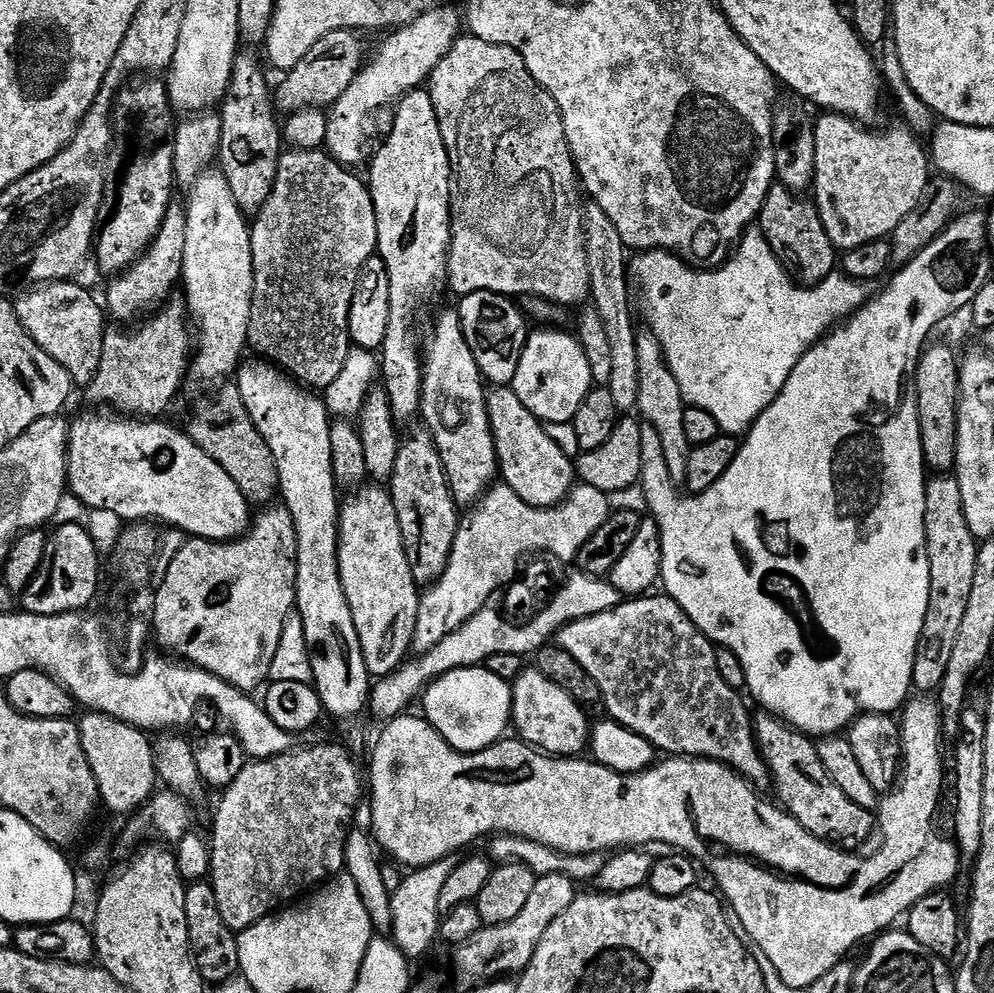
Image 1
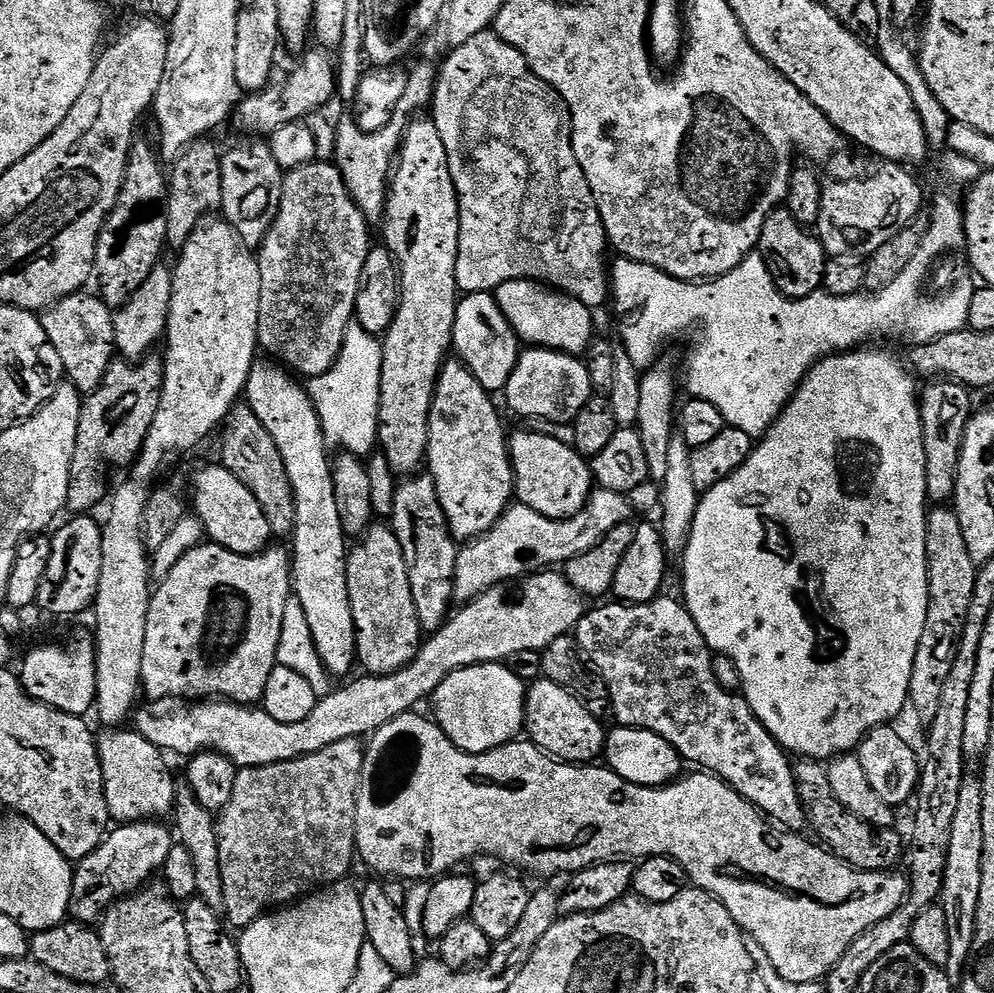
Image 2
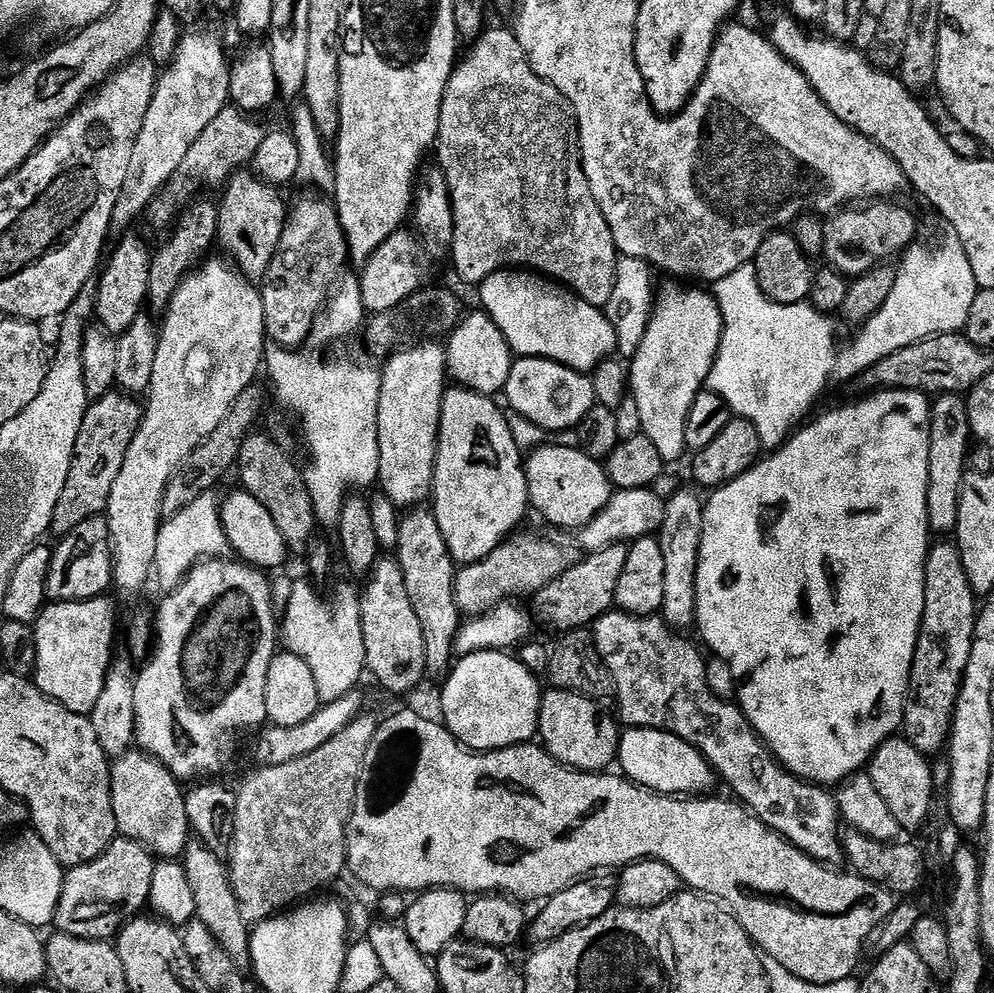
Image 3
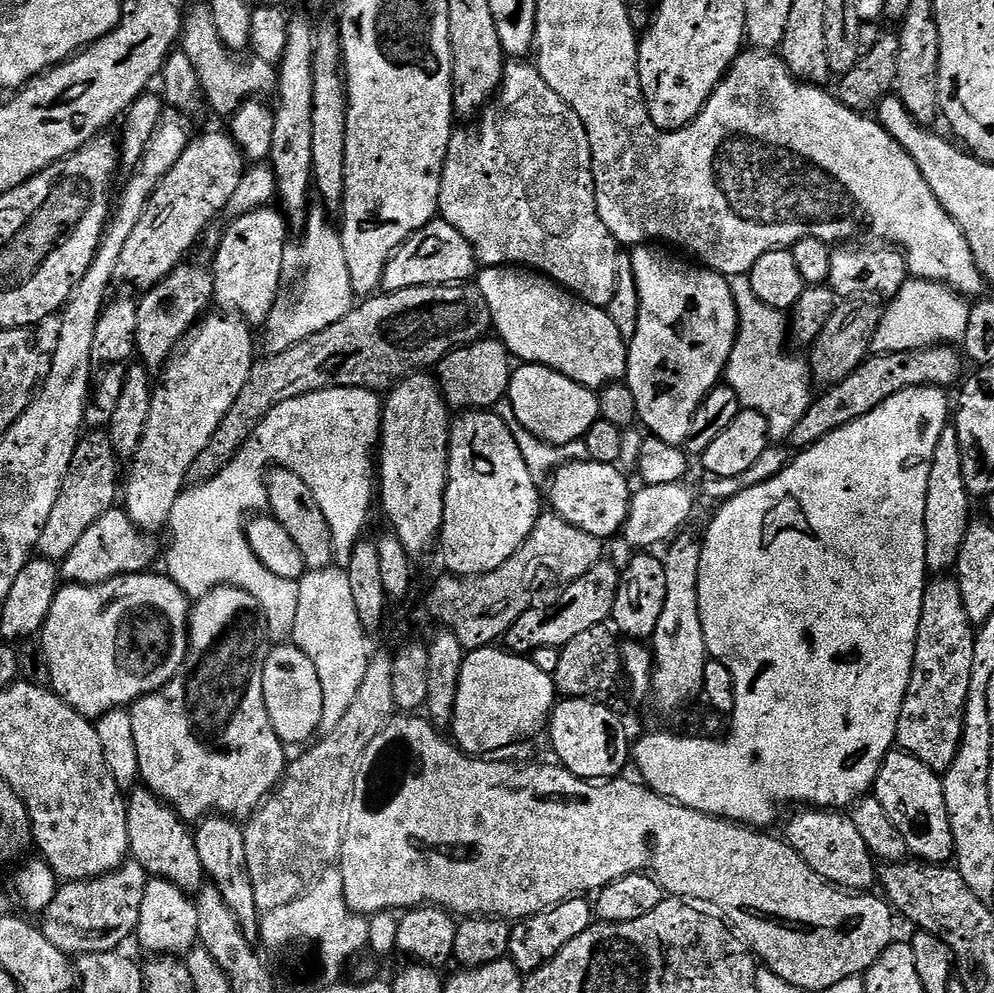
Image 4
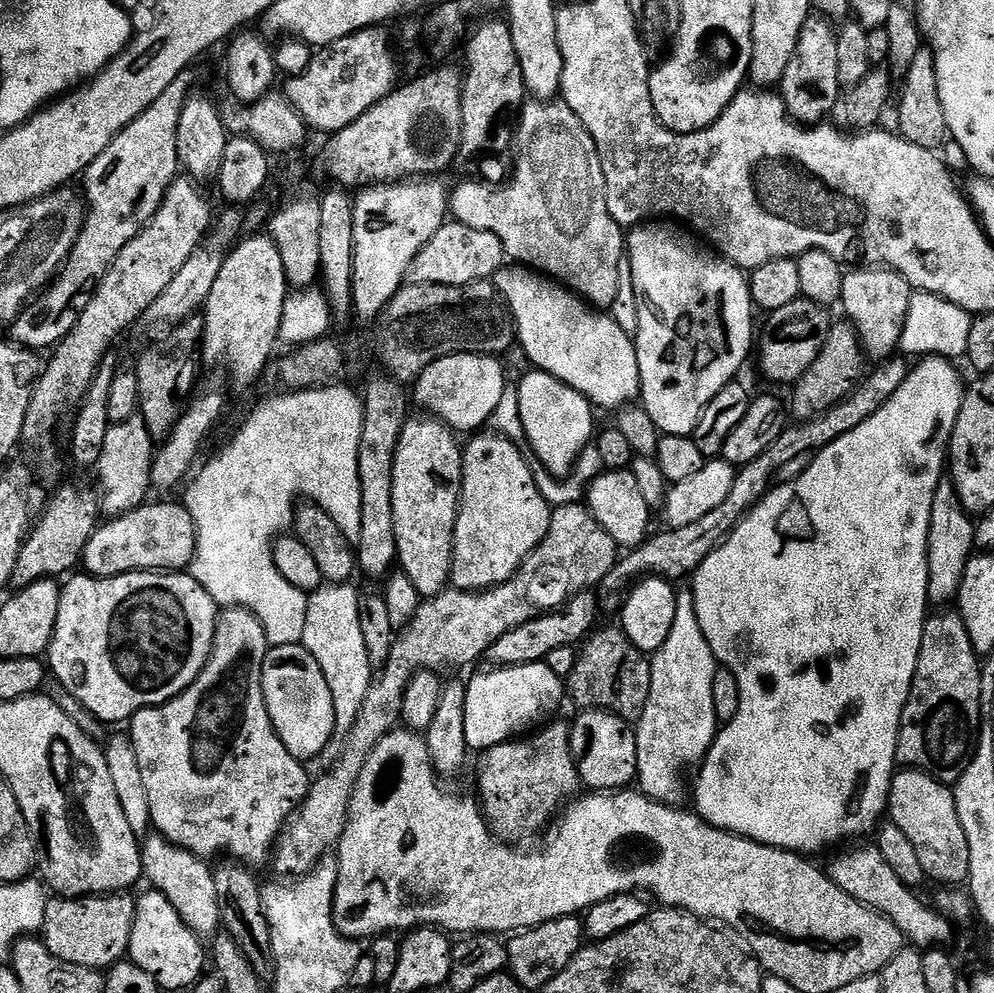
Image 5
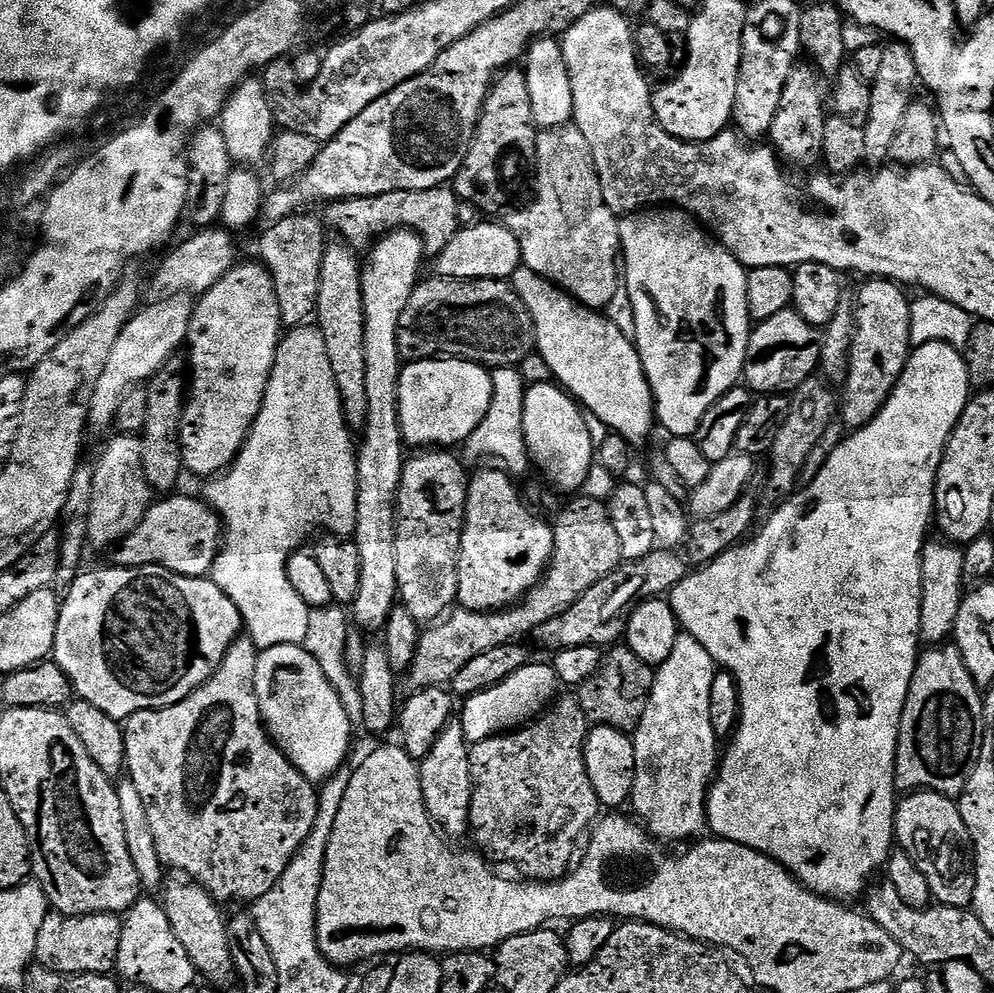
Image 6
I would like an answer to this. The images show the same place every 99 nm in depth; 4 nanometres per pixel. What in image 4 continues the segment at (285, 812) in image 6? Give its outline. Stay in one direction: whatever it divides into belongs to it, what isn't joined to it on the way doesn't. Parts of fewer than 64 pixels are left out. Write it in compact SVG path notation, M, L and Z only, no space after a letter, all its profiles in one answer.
M215 588L210 594L206 594L200 600L195 601L190 612L188 621L188 659L189 665L196 664L196 669L192 672L192 677L184 684L183 675L175 676L172 681L160 689L159 692L144 696L131 705L130 711L134 722L134 746L138 746L138 766L140 767L140 780L143 787L149 792L160 797L164 803L180 815L180 819L185 822L200 822L209 814L220 813L229 818L248 818L259 809L260 805L276 791L279 783L284 778L284 773L290 763L290 756L287 756L284 741L278 738L274 726L270 722L270 714L266 710L266 698L262 690L262 678L264 677L264 667L266 658L270 651L270 637L268 635L268 624L264 621L264 616L260 612L258 602L246 590L241 588Z

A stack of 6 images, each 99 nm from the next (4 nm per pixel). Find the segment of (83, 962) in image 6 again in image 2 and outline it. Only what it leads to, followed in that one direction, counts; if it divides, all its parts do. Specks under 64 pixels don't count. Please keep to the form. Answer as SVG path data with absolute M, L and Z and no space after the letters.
M140 820L137 824L122 824L113 827L101 844L85 860L79 861L72 873L72 897L68 903L73 921L92 926L104 919L104 913L119 900L127 900L139 892L152 876L161 871L170 858L174 832L164 822Z

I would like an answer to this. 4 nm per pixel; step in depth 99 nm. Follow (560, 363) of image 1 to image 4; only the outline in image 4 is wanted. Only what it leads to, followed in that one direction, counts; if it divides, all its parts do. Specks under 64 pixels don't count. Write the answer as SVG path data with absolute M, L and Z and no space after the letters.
M521 363L520 369L511 373L508 381L508 391L506 399L514 406L514 414L530 434L534 434L539 440L545 440L547 444L553 446L572 446L583 441L585 434L594 426L596 420L601 419L600 398L593 389L582 386L570 378L566 378L562 373L556 372L553 368L547 368L541 364Z

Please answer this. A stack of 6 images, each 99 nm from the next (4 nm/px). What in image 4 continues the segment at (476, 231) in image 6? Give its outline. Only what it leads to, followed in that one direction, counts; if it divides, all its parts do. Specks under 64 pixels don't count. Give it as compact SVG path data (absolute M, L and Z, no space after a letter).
M437 218L414 233L390 258L384 271L382 288L384 292L397 292L431 284L464 284L471 281L477 272L478 261L472 244L466 242L466 238L462 238L450 222Z

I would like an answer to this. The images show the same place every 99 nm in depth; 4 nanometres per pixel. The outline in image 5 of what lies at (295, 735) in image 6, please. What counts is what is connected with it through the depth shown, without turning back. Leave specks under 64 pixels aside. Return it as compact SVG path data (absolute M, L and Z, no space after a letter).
M300 644L269 647L262 666L262 690L270 722L278 738L282 738L282 746L301 762L319 755L332 738L335 714L330 686L326 686L326 678L312 655Z

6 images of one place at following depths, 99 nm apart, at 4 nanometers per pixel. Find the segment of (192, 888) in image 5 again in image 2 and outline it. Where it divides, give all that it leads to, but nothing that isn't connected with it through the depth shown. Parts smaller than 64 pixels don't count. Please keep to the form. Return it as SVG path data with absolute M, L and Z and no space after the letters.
M104 730L96 736L108 815L117 825L164 818L167 812L169 815L175 809L177 781L172 780L161 749L154 747L138 731L124 731L128 730Z

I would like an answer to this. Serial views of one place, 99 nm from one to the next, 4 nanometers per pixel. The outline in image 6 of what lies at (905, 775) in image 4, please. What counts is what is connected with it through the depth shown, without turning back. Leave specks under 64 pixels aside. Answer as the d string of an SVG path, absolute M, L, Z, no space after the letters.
M923 790L905 795L896 805L894 840L908 853L914 866L922 870L937 905L945 908L968 908L971 905L975 898L974 856L969 848L973 838L967 832L953 797Z

